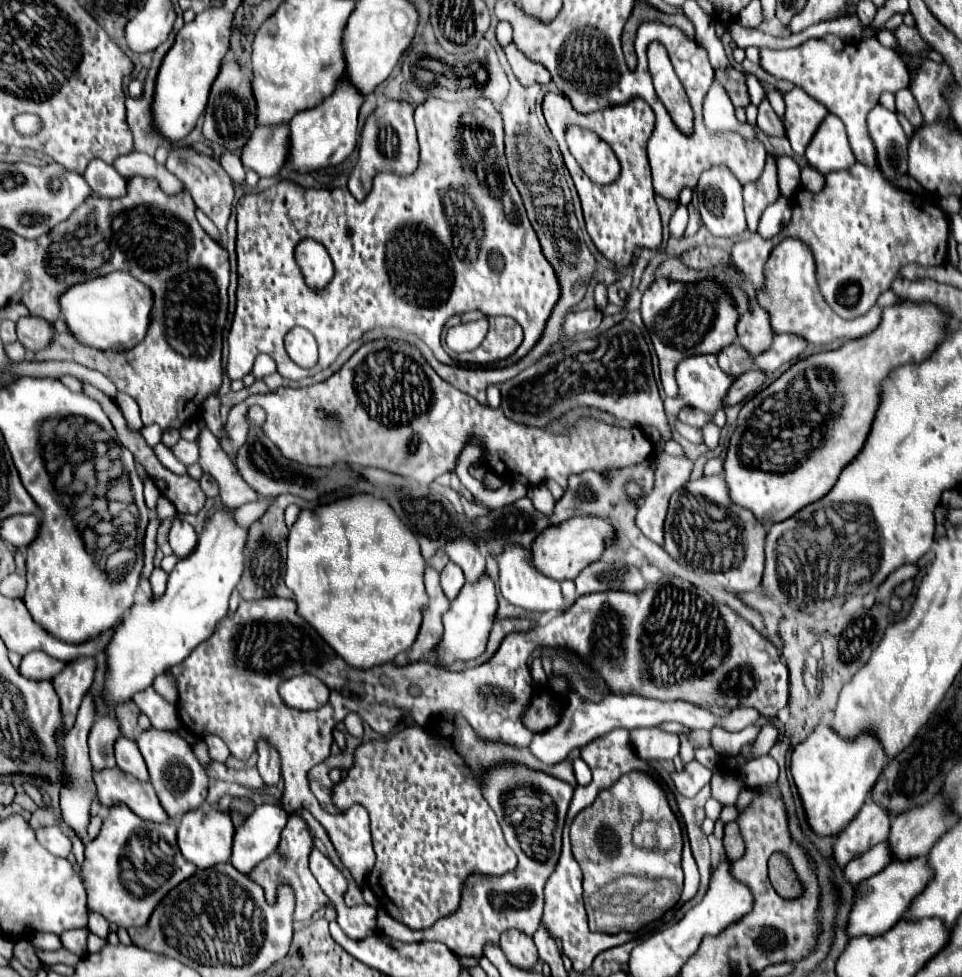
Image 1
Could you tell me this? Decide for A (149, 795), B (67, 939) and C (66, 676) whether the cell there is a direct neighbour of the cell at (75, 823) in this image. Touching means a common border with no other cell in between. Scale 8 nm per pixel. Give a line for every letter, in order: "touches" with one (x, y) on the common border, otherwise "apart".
A: touches (94, 784)
B: apart
C: touches (76, 714)

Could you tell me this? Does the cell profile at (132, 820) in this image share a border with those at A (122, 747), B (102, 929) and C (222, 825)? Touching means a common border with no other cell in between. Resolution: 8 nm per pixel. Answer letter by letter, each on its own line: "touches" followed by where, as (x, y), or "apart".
A: apart
B: touches (100, 914)
C: touches (181, 852)

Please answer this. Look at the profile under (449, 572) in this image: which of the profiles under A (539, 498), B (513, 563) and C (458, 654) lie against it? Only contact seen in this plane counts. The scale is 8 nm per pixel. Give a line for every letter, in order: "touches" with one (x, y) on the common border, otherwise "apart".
A: apart
B: apart
C: touches (458, 593)

